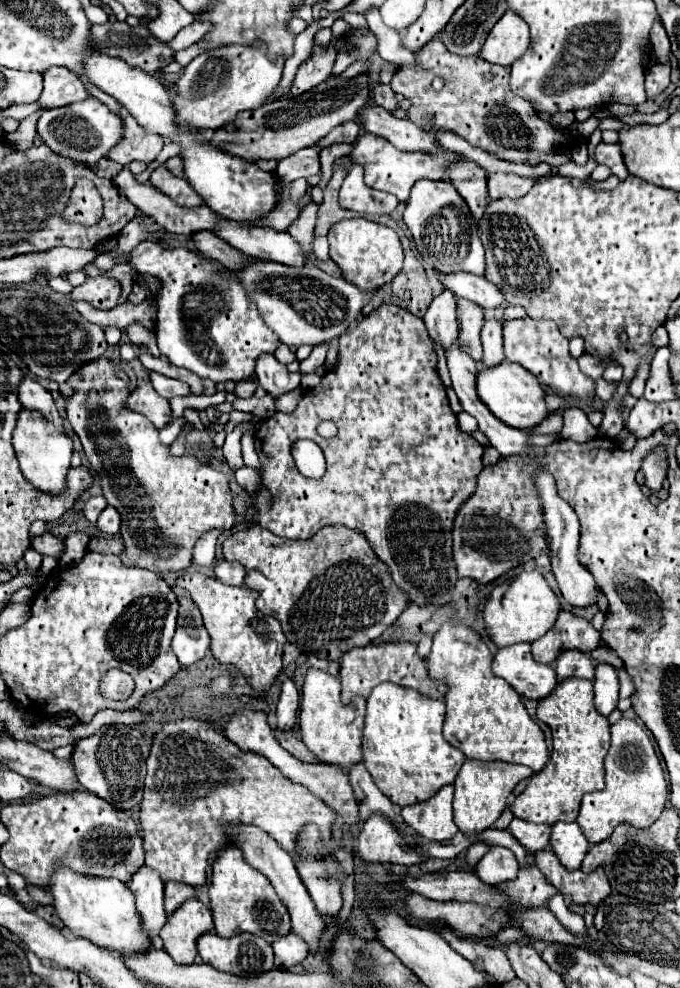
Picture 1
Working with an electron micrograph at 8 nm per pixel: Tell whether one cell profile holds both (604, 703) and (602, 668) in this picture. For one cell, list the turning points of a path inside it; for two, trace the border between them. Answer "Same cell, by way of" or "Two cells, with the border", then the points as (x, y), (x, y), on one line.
Same cell, by way of (612, 686)

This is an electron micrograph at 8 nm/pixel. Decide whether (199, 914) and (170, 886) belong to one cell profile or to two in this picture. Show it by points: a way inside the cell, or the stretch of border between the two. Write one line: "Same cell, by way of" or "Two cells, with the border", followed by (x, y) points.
Two cells, with the border (168, 916), (171, 916), (174, 912), (177, 912), (177, 909), (180, 909), (181, 905), (185, 904), (185, 901), (189, 901), (189, 899), (196, 898)

